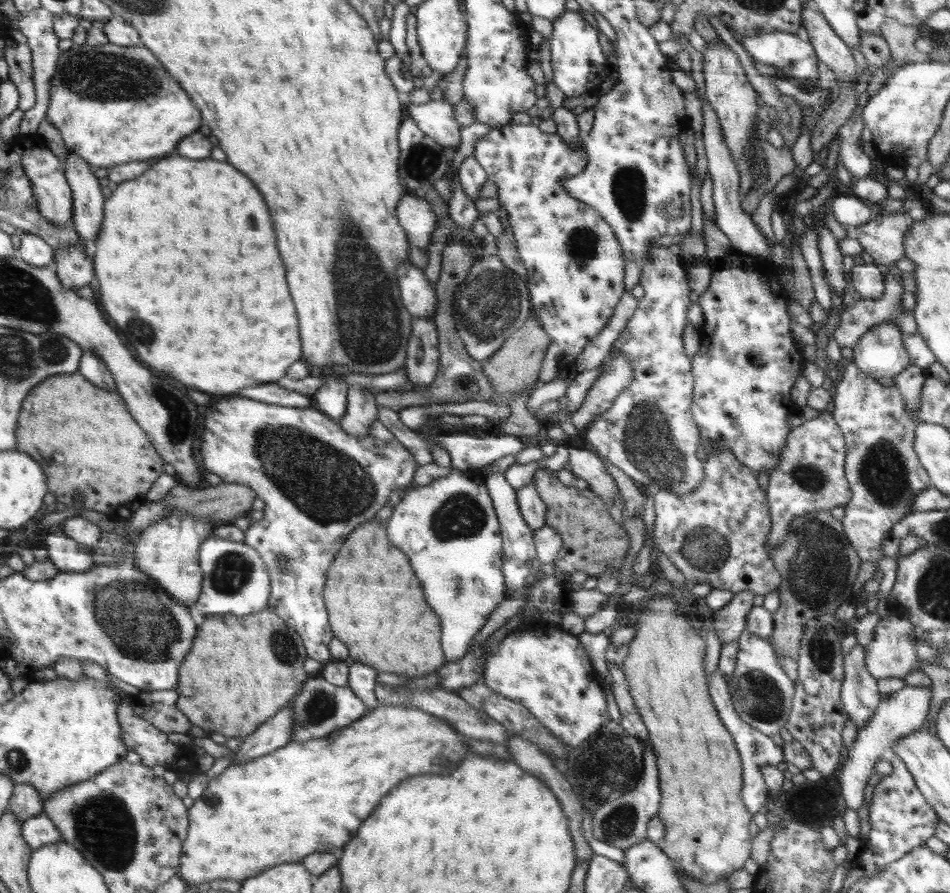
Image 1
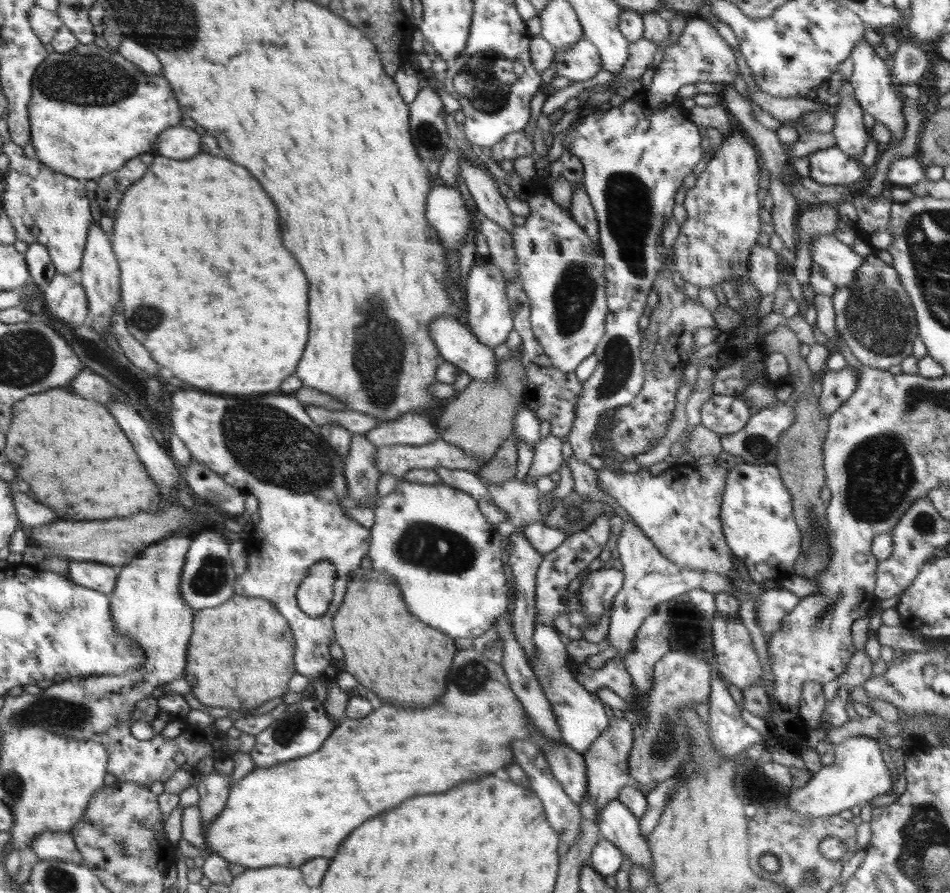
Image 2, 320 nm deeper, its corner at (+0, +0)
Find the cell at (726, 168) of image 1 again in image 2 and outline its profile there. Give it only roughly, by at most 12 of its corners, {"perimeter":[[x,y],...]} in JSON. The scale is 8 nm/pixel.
{"perimeter":[[757,244],[749,280],[764,298],[779,287],[779,254]]}

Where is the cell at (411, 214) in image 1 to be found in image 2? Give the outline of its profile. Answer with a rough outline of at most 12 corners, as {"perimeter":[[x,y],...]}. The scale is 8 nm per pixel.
{"perimeter":[[458,188],[427,196],[427,219],[447,248],[462,248],[471,212]]}

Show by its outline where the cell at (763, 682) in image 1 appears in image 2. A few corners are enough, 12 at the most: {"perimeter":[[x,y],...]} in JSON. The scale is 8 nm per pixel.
{"perimeter":[[718,611],[710,623],[717,670],[740,690],[763,671],[749,630]]}

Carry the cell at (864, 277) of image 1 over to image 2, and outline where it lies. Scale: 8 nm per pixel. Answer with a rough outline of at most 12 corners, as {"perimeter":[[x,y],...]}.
{"perimeter":[[834,235],[814,237],[809,251],[838,287],[864,260]]}

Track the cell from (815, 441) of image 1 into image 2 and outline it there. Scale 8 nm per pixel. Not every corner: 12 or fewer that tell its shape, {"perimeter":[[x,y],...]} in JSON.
{"perimeter":[[846,366],[826,370],[817,398],[822,420],[856,391],[858,376]]}

